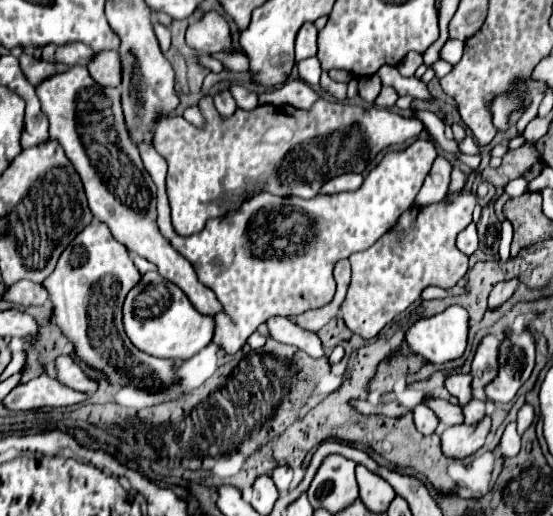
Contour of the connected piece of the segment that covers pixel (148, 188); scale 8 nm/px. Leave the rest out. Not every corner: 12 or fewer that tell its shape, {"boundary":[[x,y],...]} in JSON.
{"boundary":[[84,66],[34,90],[94,220],[198,312],[214,292],[158,230],[118,88]]}

